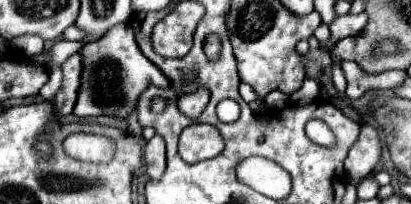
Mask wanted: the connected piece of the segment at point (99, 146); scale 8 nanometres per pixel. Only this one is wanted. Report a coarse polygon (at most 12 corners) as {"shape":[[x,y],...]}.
{"shape":[[74,133],[64,141],[70,157],[110,161],[106,137]]}

